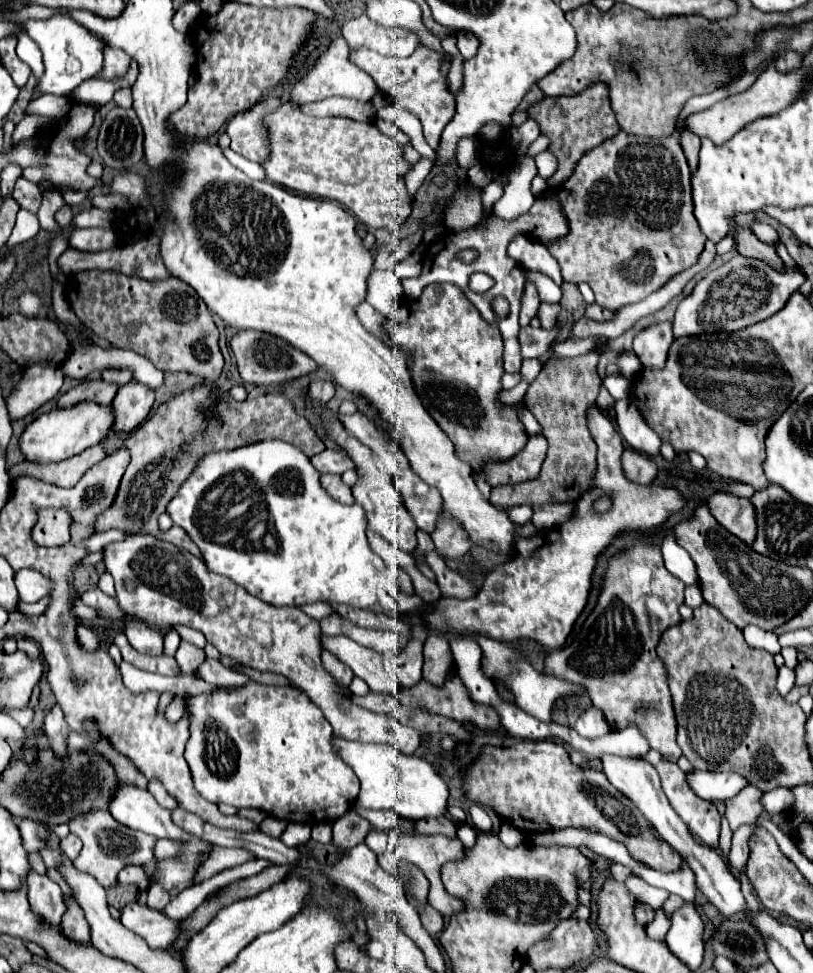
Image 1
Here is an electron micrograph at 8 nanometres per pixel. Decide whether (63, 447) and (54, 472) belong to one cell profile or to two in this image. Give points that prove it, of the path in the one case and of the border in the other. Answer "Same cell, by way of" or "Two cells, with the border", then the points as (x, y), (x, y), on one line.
Two cells, with the border (26, 460), (36, 461), (37, 463), (64, 461), (79, 455), (79, 453), (89, 449), (89, 447), (94, 447), (100, 442), (104, 442)

